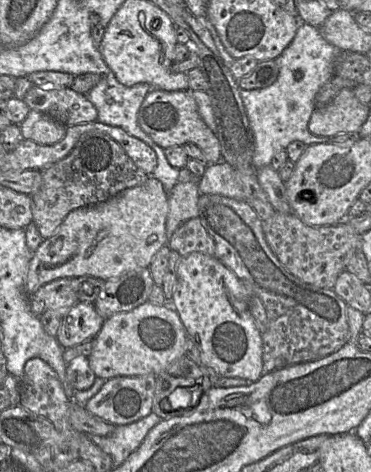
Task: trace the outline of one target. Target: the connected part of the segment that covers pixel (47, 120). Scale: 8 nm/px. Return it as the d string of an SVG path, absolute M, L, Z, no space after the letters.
M30 110L19 126L25 140L41 145L56 144L64 138L67 130L62 123L36 110Z

